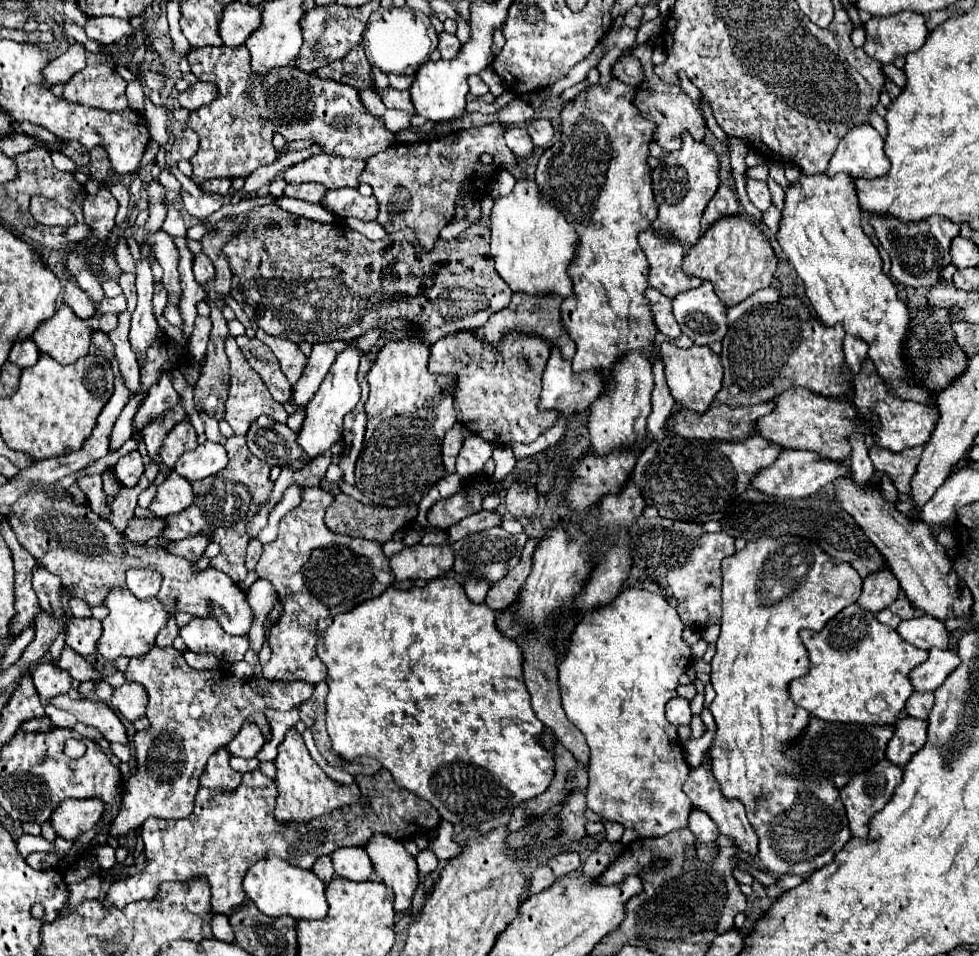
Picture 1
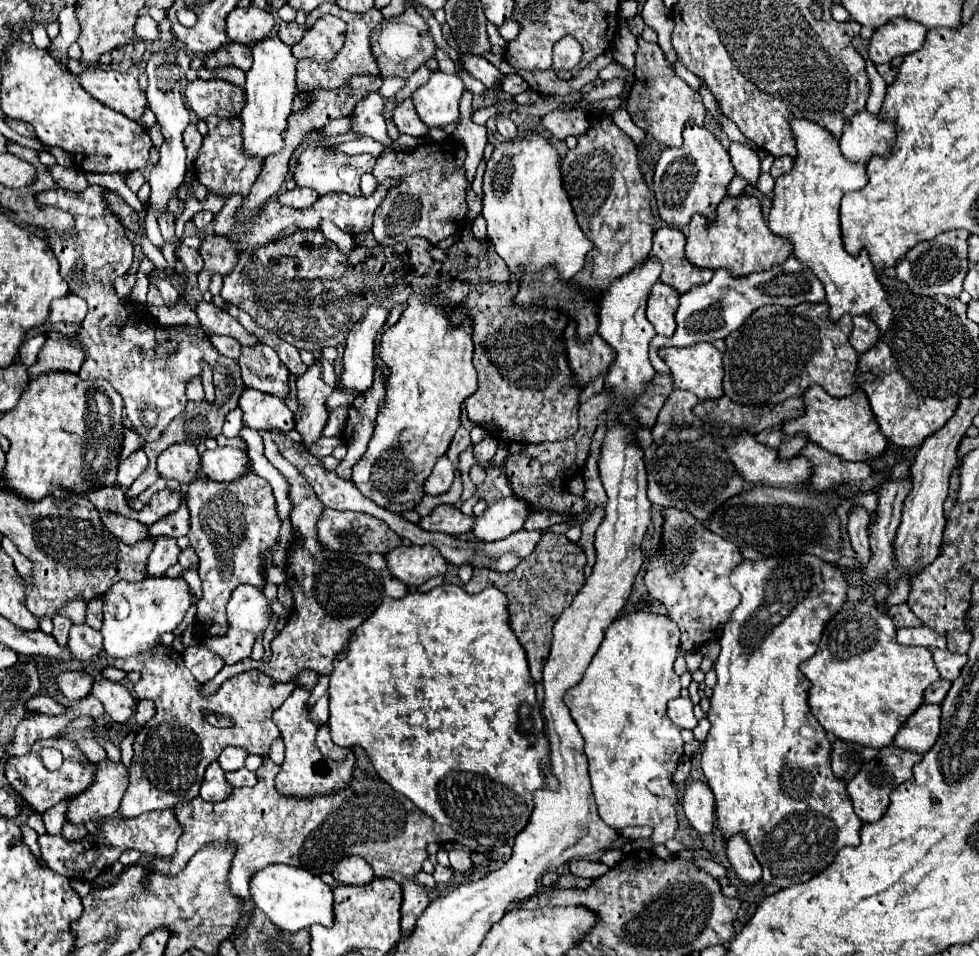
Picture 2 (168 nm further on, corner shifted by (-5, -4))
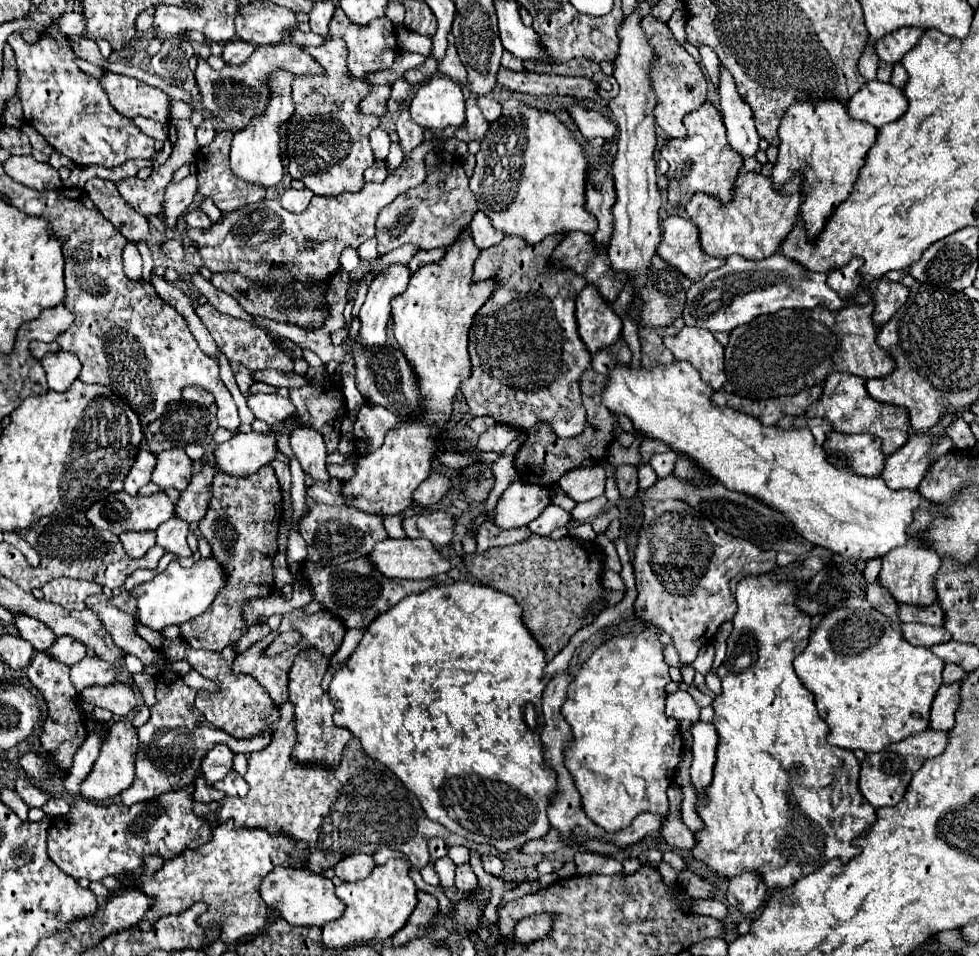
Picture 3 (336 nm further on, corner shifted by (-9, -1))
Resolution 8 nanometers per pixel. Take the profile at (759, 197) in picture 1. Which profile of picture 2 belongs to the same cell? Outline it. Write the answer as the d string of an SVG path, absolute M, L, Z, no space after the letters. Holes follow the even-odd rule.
M731 143L729 145L729 155L731 155L733 167L737 169L737 175L747 179L749 185L755 185L757 177L761 173L757 153L747 143Z

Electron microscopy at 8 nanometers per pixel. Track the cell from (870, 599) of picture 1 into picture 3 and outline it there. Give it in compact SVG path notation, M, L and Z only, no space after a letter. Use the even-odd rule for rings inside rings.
M913 432L909 442L901 450L887 456L881 478L893 490L917 490L919 482L927 472L927 462L937 460L951 448L953 444L949 436L929 438L925 434Z

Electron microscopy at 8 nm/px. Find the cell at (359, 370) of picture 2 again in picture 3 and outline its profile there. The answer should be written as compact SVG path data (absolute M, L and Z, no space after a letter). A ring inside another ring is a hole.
M393 264L383 276L377 276L367 292L367 298L359 310L361 330L359 338L365 348L385 344L385 326L391 316L391 300L399 292L407 290L409 268L403 264Z

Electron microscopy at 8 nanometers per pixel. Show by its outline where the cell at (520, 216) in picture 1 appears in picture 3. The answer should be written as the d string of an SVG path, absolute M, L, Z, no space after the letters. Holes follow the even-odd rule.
M507 98L501 106L503 114L499 120L489 124L489 132L477 152L475 174L469 180L469 188L477 196L479 210L491 218L495 230L501 230L503 236L519 236L525 244L537 244L545 236L569 230L579 230L593 236L597 232L597 220L585 210L587 160L581 146L557 116L529 108L517 98Z

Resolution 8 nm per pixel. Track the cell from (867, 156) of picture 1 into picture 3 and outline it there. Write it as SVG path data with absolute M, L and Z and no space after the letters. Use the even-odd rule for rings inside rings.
M873 80L865 84L847 104L847 112L853 120L869 122L881 128L887 122L899 120L907 110L907 98L901 88Z

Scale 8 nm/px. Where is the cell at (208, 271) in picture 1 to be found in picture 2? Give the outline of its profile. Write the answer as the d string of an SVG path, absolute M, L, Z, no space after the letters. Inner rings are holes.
M179 245L179 247L175 249L175 255L177 255L179 261L185 265L187 271L199 273L199 271L203 269L203 259L201 259L201 255L199 255L197 249L191 249L191 247L187 247L187 245Z

